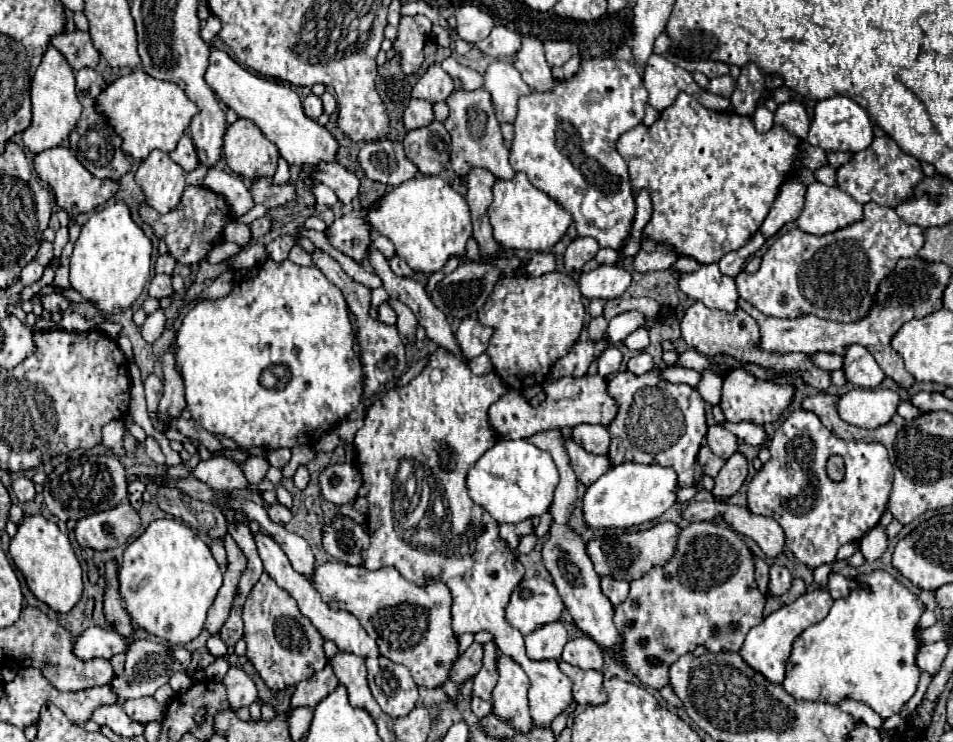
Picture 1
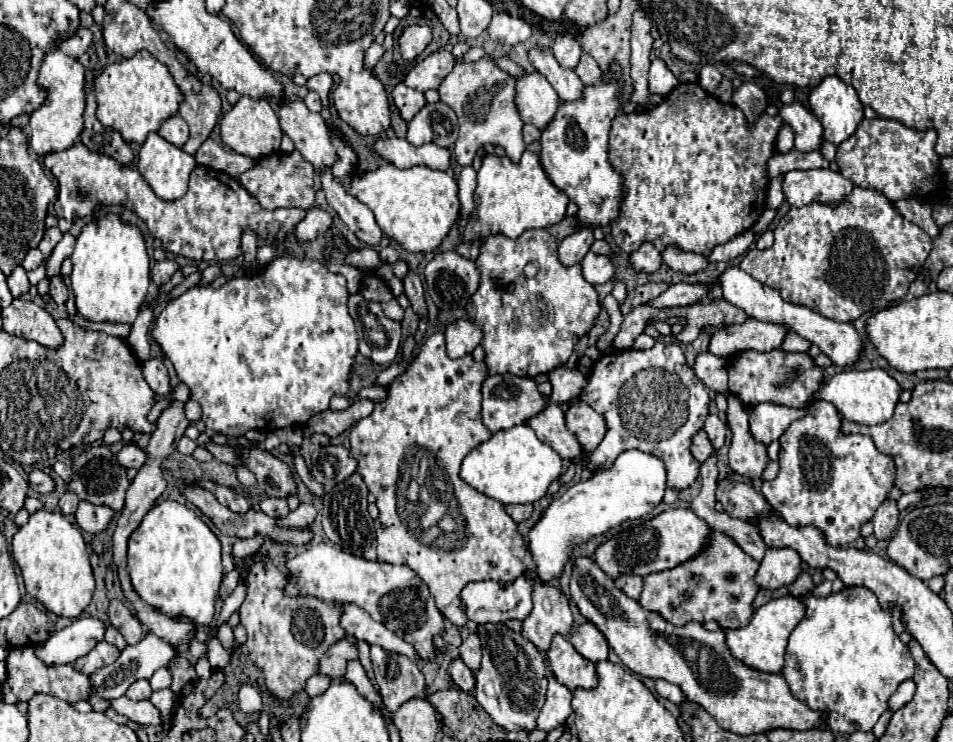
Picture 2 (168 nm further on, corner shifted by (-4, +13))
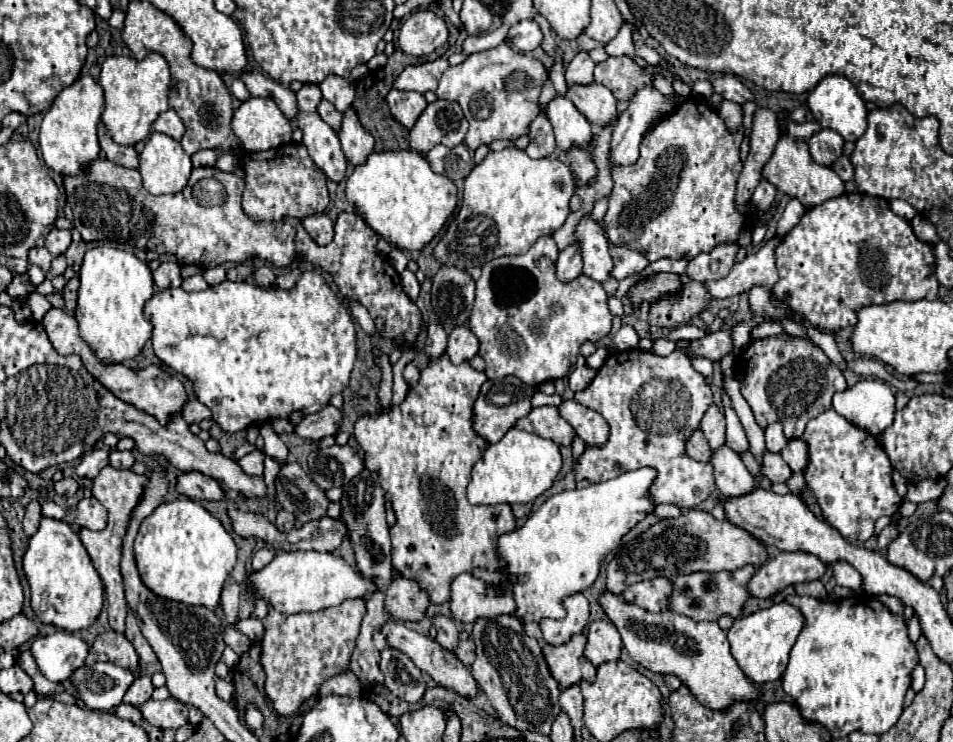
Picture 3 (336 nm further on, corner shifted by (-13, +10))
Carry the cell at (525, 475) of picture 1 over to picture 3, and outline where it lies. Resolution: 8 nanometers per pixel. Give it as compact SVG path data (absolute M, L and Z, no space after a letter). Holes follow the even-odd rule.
M510 429L498 443L488 445L482 459L472 467L468 483L468 501L472 505L498 505L498 503L534 503L548 491L562 469L562 455L556 443L538 435Z

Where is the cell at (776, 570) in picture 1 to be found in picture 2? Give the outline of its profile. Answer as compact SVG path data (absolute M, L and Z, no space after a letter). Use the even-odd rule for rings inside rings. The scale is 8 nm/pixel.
M767 548L755 574L759 588L781 588L795 582L801 574L801 556L789 548Z

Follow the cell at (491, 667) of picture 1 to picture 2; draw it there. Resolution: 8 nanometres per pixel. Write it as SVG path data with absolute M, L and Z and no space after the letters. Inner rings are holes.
M469 634L463 644L459 646L459 656L461 660L473 670L477 672L479 670L479 664L481 664L481 642L479 642L479 636L477 634Z

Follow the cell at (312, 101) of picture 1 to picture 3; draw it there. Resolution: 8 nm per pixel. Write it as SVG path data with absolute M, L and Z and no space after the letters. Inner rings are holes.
M322 99L322 101L318 103L316 111L318 111L320 119L322 119L322 121L326 121L326 123L328 123L332 129L338 129L338 127L340 127L340 121L342 121L342 113L338 113L338 111L334 109L334 105L330 105L330 101Z

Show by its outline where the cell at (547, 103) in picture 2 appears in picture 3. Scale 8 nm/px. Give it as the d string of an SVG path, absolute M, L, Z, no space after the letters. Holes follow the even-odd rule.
M556 95L548 105L544 115L554 127L556 145L562 151L568 151L572 145L586 147L592 141L592 125L586 117L574 107L568 97Z

